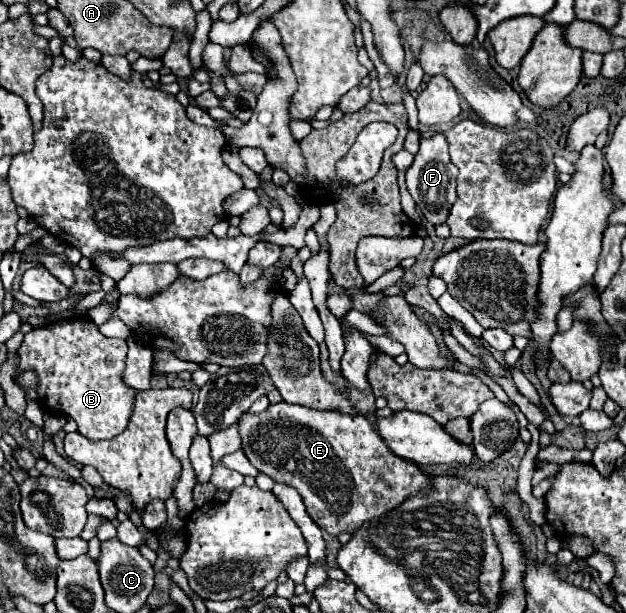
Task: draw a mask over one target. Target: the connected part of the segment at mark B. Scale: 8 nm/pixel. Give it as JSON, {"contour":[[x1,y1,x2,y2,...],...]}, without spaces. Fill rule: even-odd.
{"contour":[[80,314,78,318,46,324,42,328,34,328,32,332,28,332,24,336,22,346,18,348,16,374,22,374,26,370,36,372,38,400,46,412,72,418,78,424,78,432,90,440,110,440,126,430,128,420,132,416,132,402,136,398,136,390,124,382,126,350,128,350,126,340,102,336,98,326,90,320,90,316]]}

